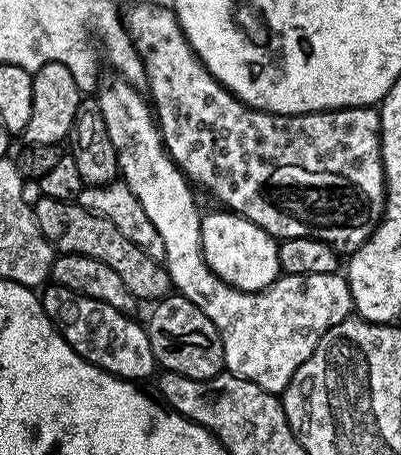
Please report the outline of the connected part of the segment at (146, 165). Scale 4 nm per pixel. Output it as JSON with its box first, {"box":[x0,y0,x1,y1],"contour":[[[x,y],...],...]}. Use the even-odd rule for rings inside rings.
{"box":[96,76,351,395],"contour":[[[114,76],[114,79],[102,91],[100,90],[97,91],[96,101],[104,116],[104,128],[108,130],[108,140],[112,140],[112,148],[116,148],[118,173],[121,181],[125,182],[126,187],[138,197],[148,220],[152,220],[156,232],[162,237],[164,265],[170,273],[171,287],[188,300],[192,300],[192,304],[196,304],[196,308],[200,308],[200,312],[204,312],[204,316],[208,316],[208,320],[216,324],[216,332],[220,332],[220,340],[224,344],[225,369],[229,373],[264,388],[270,394],[281,395],[292,380],[296,368],[300,368],[304,360],[314,355],[314,350],[318,347],[318,341],[324,336],[324,332],[351,317],[350,289],[345,277],[341,273],[308,276],[282,274],[268,288],[255,294],[245,294],[243,290],[232,288],[227,282],[220,280],[220,276],[216,276],[212,268],[208,268],[202,255],[200,228],[203,215],[198,214],[198,206],[194,203],[195,191],[186,175],[166,153],[162,135],[158,132],[158,123],[147,99],[143,95],[142,99],[134,91],[137,89],[131,83],[118,76]]]}

